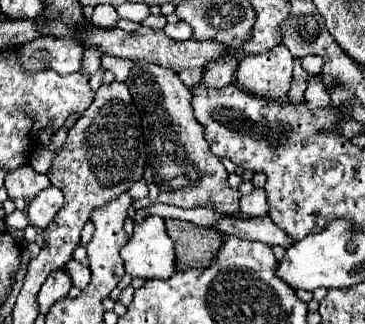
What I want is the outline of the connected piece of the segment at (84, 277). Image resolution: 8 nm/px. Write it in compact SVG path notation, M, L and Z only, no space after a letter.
M70 261L66 263L66 269L68 273L72 275L72 281L74 281L74 287L78 287L80 290L85 289L90 283L90 269L78 261Z

